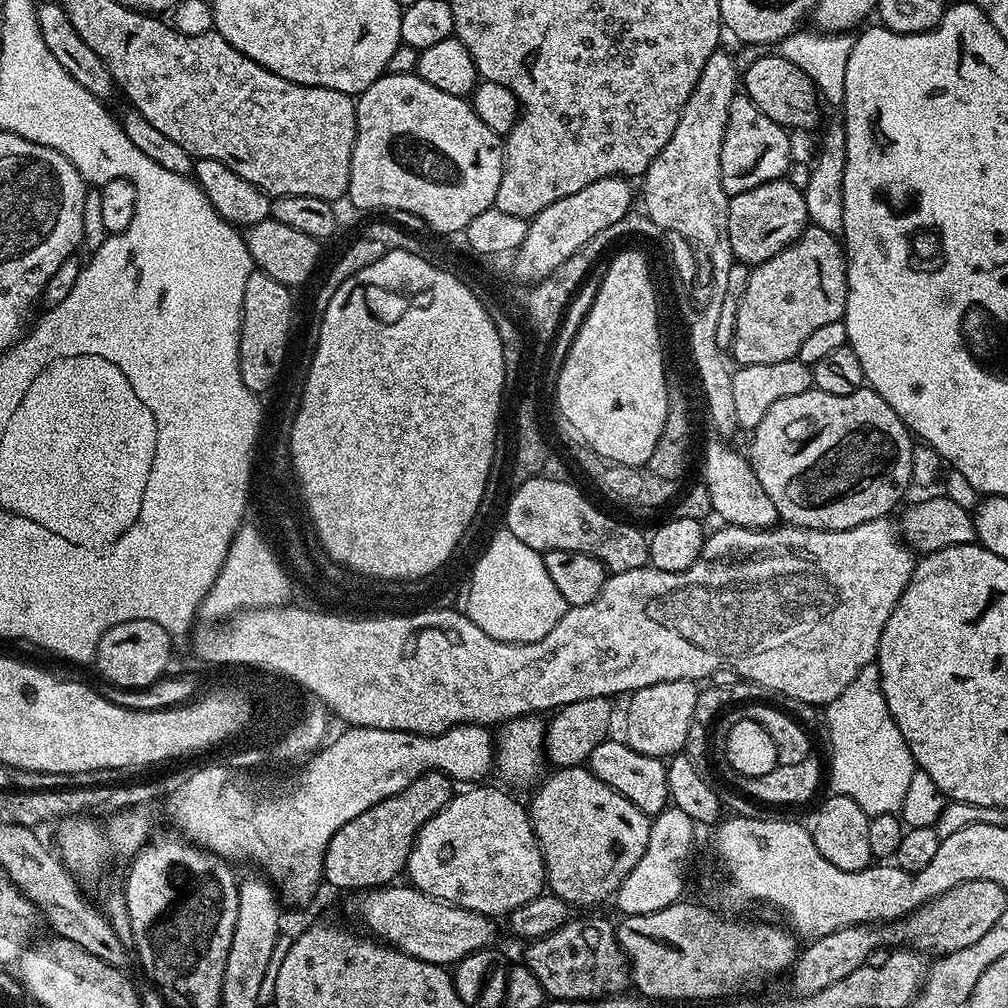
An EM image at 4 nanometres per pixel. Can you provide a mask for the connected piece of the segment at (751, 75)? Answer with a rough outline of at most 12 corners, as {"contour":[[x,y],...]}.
{"contour":[[767,55],[742,72],[754,106],[789,130],[812,128],[822,100],[811,78]]}

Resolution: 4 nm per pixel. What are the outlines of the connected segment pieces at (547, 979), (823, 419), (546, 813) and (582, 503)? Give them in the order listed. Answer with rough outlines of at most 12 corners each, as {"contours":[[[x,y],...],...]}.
{"contours":[[[572,918],[522,956],[547,997],[630,984],[613,921]],[[873,388],[782,398],[750,459],[785,525],[850,530],[910,488]],[[587,767],[530,803],[550,892],[615,895],[651,817]],[[534,476],[507,531],[541,554],[590,554],[645,567],[649,537],[573,484]]]}

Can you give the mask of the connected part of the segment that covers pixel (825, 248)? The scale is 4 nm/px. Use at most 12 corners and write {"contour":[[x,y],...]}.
{"contour":[[815,226],[755,265],[730,356],[762,366],[843,320],[848,261]]}

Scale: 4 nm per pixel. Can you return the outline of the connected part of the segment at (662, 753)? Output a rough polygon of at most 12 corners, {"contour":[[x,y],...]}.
{"contour":[[667,680],[631,693],[623,739],[683,753],[701,689]]}

